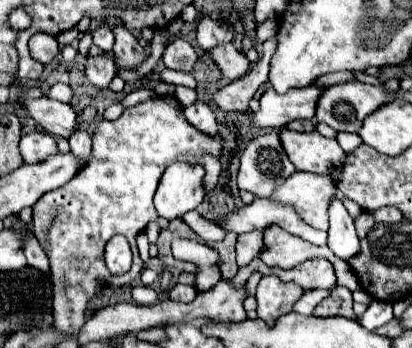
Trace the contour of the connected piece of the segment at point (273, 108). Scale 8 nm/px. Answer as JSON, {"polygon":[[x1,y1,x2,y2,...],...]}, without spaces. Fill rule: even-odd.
{"polygon":[[307,86,293,88,287,94,277,94,273,88,267,88,261,96,261,110,253,114,255,126,259,128,283,128,297,118,313,118,319,94,325,88]]}

